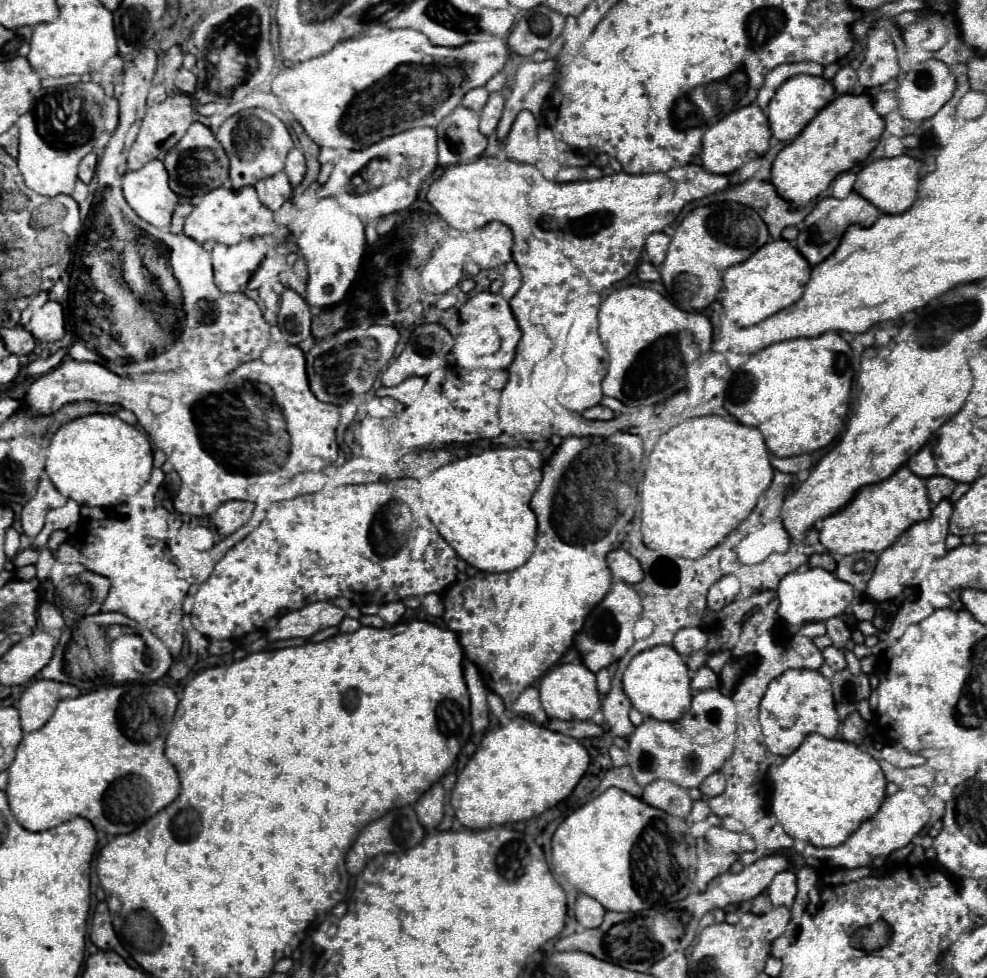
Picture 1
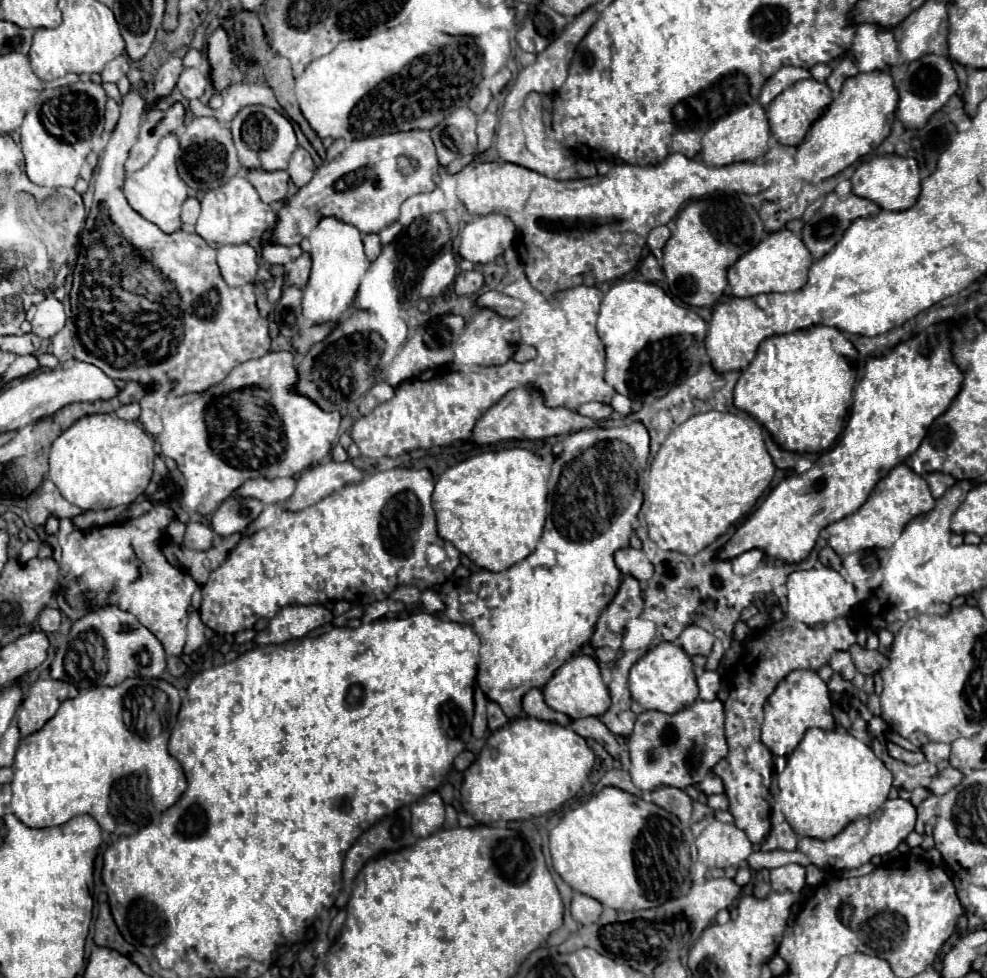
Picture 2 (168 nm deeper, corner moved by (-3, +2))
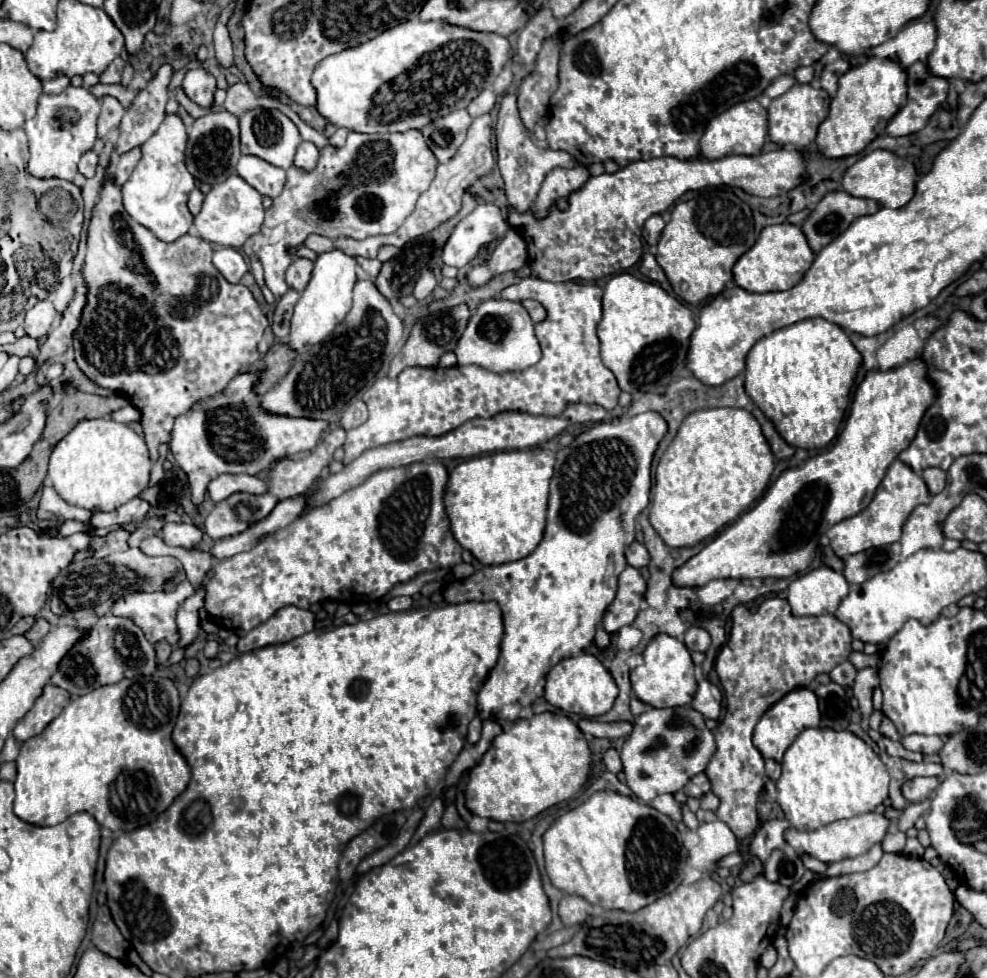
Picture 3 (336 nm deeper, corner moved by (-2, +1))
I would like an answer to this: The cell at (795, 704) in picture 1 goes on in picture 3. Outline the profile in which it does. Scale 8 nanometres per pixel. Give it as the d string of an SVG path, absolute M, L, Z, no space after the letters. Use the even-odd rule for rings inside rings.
M795 689L795 691L787 693L779 703L775 703L759 719L759 723L753 731L753 743L765 759L775 759L779 763L783 759L783 753L787 751L787 747L795 741L795 737L807 727L819 727L819 723L821 723L821 715L819 715L815 693L811 689Z

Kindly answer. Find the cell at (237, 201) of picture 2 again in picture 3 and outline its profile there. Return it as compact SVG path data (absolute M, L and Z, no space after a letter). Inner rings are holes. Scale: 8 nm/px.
M231 175L227 181L213 185L209 195L205 197L205 203L199 215L195 217L195 227L199 237L209 241L209 245L213 247L213 253L221 247L233 247L241 251L243 243L261 229L263 215L265 215L265 209L261 203L261 193L239 175Z

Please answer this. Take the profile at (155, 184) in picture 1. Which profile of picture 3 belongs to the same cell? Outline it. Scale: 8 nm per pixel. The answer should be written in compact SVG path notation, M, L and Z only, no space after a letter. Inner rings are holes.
M167 115L155 135L141 145L141 159L135 165L129 181L121 187L125 211L161 241L175 241L185 235L193 223L187 209L187 197L195 189L195 177L185 165L187 131L179 115Z

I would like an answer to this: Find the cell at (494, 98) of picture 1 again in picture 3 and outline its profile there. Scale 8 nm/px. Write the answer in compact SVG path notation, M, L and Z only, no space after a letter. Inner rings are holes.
M481 115L475 117L471 127L467 129L467 139L463 141L463 145L459 147L459 151L447 161L441 163L437 167L437 175L431 181L429 189L419 197L415 211L409 215L409 219L391 235L375 235L375 237L367 237L367 239L351 239L351 237L337 237L337 239L327 239L321 235L309 235L305 245L309 249L313 249L315 253L327 253L333 249L341 249L343 253L351 255L351 257L377 257L379 247L383 245L395 245L395 247L403 247L405 243L431 233L433 229L437 229L441 223L449 221L451 217L455 217L461 209L461 197L467 191L467 187L471 187L477 179L489 175L495 167L495 157L493 157L493 149L491 149L491 117L489 115Z

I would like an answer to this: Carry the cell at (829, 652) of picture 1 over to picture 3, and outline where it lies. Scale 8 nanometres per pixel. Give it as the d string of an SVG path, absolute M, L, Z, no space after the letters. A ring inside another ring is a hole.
M843 661L841 665L837 665L837 667L829 673L831 681L839 683L841 687L851 687L853 681L855 681L855 675L857 675L857 669L855 669L849 661Z

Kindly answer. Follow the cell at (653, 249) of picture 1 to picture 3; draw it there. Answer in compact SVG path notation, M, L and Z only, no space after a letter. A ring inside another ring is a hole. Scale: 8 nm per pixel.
M653 215L653 217L649 217L649 219L645 221L645 227L643 227L643 239L645 239L651 247L657 245L663 227L665 227L665 221L663 221L661 215Z

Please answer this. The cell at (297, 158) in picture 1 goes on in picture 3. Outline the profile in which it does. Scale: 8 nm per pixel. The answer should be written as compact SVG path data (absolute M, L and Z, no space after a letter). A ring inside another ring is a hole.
M303 141L299 147L297 147L297 155L295 155L295 165L305 169L305 171L311 171L315 169L315 163L319 159L319 149L315 147L315 143L309 143L309 141Z

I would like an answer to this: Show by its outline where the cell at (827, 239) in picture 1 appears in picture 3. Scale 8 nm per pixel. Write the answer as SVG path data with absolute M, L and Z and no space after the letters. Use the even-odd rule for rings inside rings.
M845 191L827 193L803 223L803 233L813 253L819 253L837 235L841 235L857 217L879 211L873 199L857 199Z

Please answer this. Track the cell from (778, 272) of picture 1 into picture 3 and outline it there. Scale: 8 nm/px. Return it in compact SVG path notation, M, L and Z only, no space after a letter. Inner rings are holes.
M779 223L765 227L755 245L739 257L739 261L733 267L733 277L739 287L751 293L767 293L767 291L787 291L795 287L805 271L811 267L815 259L815 253L809 249L807 239L799 225L791 223Z

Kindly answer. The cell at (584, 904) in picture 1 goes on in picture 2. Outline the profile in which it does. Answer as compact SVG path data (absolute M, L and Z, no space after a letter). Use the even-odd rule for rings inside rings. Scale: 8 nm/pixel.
M576 892L576 894L574 894L574 898L572 898L570 912L572 912L574 920L576 920L576 922L580 922L580 924L592 924L592 922L596 922L596 920L600 918L602 910L604 910L604 908L602 908L602 904L600 904L600 902L596 902L594 898L586 896L586 894Z

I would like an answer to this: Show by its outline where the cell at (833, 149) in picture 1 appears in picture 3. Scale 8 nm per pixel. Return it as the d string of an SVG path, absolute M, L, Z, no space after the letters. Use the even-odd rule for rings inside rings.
M869 57L863 65L857 65L849 69L841 79L839 79L839 91L831 99L831 109L827 119L819 125L817 133L817 143L825 149L825 157L847 157L855 155L865 149L867 143L871 143L877 133L879 133L879 119L891 119L899 107L907 101L907 73L899 63L893 59L881 59L881 57Z

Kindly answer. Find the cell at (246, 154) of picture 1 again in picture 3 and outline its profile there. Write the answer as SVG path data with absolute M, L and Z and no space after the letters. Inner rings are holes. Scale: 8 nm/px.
M251 109L241 115L241 151L245 155L257 155L271 165L289 169L295 157L295 149L301 143L301 135L297 125L277 109Z

